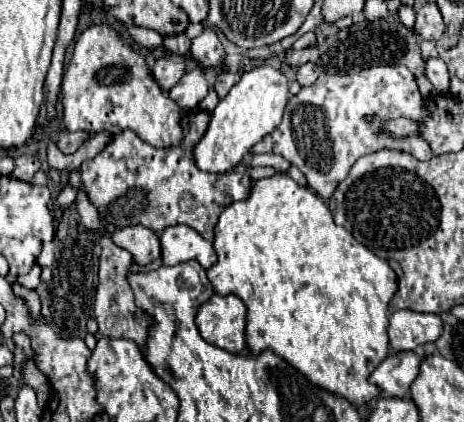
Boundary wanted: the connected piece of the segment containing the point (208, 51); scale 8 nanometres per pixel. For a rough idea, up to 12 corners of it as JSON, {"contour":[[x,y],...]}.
{"contour":[[213,28],[191,40],[191,56],[203,68],[225,58]]}

